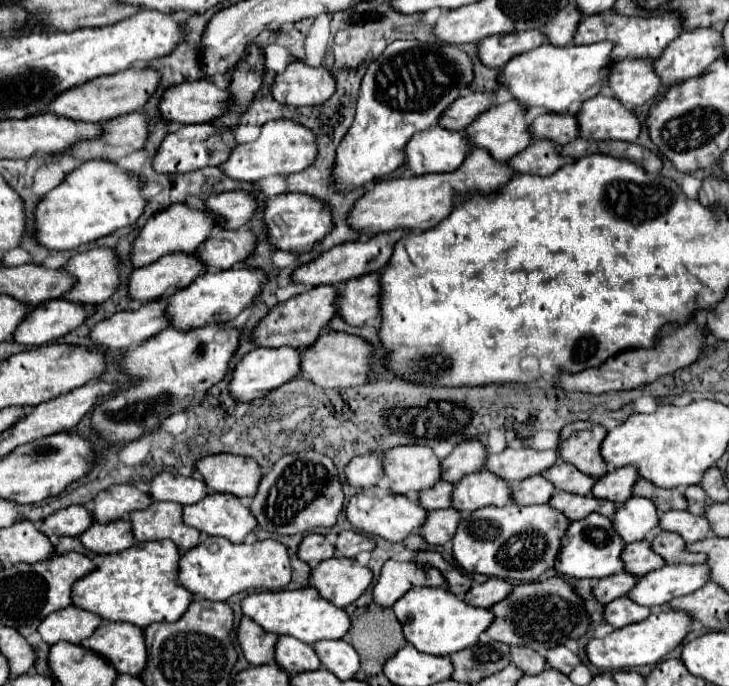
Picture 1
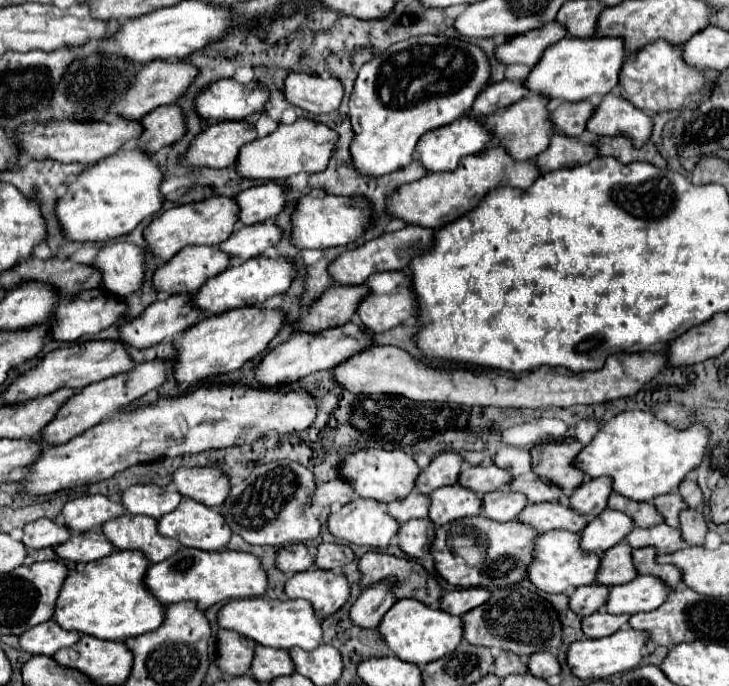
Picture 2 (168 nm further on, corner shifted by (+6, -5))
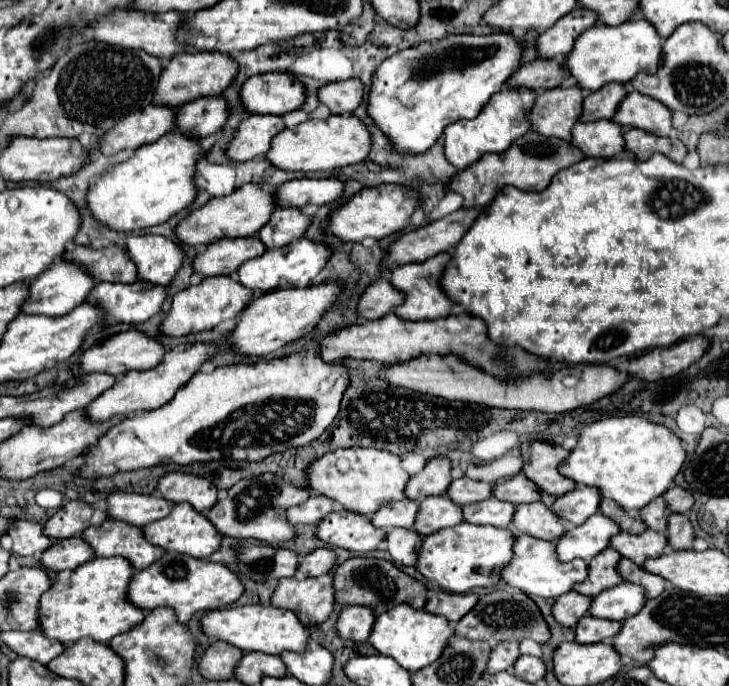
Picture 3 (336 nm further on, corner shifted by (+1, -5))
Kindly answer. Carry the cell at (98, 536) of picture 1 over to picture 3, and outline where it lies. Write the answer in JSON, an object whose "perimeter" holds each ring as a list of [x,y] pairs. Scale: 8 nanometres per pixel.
{"perimeter":[[[71,537],[71,539],[59,539],[55,541],[47,551],[41,555],[41,565],[49,571],[73,571],[79,565],[91,561],[91,547],[83,543],[81,537]]]}

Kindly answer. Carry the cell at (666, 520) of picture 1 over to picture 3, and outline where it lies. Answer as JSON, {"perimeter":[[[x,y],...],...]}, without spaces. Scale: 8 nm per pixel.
{"perimeter":[[[643,531],[641,535],[617,533],[609,547],[613,547],[621,557],[631,559],[633,563],[641,565],[645,559],[659,557],[667,547],[667,537],[657,531]]]}

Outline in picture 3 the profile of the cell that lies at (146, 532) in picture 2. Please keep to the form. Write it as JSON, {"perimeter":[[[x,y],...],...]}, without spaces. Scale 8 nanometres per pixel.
{"perimeter":[[[113,519],[103,521],[99,527],[89,527],[81,533],[83,541],[93,547],[95,557],[125,557],[133,569],[147,569],[155,559],[163,555],[157,547],[151,547],[143,539],[143,531],[127,527],[127,523],[115,523]]]}

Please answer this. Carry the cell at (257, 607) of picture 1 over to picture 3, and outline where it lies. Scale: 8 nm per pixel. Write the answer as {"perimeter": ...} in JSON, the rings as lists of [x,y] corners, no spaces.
{"perimeter":[[[243,605],[243,607],[225,607],[217,611],[207,611],[199,621],[203,633],[213,641],[225,641],[239,647],[241,651],[263,651],[267,655],[279,655],[283,651],[299,651],[309,639],[309,629],[299,625],[293,611],[261,605]]]}

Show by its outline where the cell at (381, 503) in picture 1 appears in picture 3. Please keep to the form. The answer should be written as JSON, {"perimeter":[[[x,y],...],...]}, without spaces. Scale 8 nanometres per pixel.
{"perimeter":[[[333,511],[317,525],[317,537],[331,547],[367,553],[383,547],[385,531],[371,527],[367,515],[351,515],[349,511]]]}

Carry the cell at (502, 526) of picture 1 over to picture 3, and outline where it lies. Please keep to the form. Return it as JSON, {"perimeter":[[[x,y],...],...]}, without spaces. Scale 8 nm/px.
{"perimeter":[[[459,523],[449,529],[427,535],[417,553],[415,569],[429,581],[435,581],[447,593],[467,593],[475,587],[495,587],[499,571],[513,557],[515,533],[497,527],[479,527],[471,523]]]}

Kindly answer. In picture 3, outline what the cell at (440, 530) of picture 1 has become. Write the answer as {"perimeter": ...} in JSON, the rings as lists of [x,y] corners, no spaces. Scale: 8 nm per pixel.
{"perimeter":[[[391,529],[385,535],[385,549],[397,565],[413,565],[421,537],[411,529]]]}

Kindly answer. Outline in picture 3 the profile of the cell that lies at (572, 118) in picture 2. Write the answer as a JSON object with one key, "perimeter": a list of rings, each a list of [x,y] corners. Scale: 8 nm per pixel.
{"perimeter":[[[607,83],[595,93],[589,93],[583,101],[583,115],[581,121],[595,121],[595,119],[611,119],[619,107],[619,103],[627,95],[625,83]]]}

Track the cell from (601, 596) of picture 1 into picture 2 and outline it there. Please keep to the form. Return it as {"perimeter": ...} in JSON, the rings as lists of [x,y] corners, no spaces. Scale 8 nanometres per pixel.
{"perimeter":[[[594,583],[594,585],[578,587],[574,591],[574,595],[570,597],[570,609],[574,613],[586,617],[586,615],[602,609],[606,605],[606,601],[608,601],[608,587]]]}

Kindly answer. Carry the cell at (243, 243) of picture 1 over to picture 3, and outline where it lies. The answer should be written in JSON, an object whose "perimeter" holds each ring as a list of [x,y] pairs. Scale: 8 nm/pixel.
{"perimeter":[[[277,207],[273,211],[271,221],[259,231],[259,239],[267,245],[267,249],[283,247],[307,231],[311,225],[311,217],[305,215],[297,207]]]}

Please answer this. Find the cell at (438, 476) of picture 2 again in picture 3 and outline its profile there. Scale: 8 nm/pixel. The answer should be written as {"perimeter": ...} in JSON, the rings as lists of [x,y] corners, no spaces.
{"perimeter":[[[445,457],[431,459],[423,471],[411,477],[405,487],[405,497],[411,501],[421,501],[429,495],[443,495],[451,483],[451,463]]]}

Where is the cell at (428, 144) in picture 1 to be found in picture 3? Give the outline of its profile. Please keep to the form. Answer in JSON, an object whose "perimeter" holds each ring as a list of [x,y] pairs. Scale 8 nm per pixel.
{"perimeter":[[[503,85],[501,91],[491,97],[491,103],[487,103],[475,119],[459,119],[449,127],[445,127],[443,141],[445,141],[447,161],[451,161],[459,169],[465,169],[471,163],[479,161],[485,153],[507,151],[507,147],[515,139],[531,131],[531,121],[527,119],[527,113],[531,111],[535,99],[537,99],[537,91],[533,89]]]}

